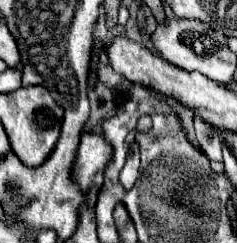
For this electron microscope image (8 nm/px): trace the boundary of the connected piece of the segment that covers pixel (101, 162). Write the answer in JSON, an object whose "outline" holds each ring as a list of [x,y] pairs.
{"outline":[[[84,132],[80,138],[80,148],[72,174],[76,182],[86,190],[90,186],[100,188],[104,180],[104,170],[112,162],[112,146],[104,140],[104,134]]]}

